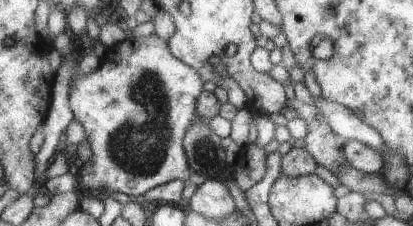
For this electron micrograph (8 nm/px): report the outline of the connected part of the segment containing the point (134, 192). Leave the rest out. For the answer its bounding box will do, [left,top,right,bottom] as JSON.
[70,33,204,196]

